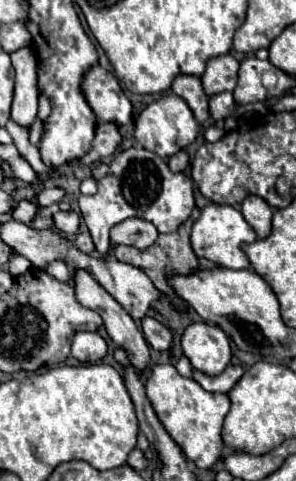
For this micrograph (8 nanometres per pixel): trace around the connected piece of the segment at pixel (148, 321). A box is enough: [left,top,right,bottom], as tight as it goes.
[141,316,173,350]

